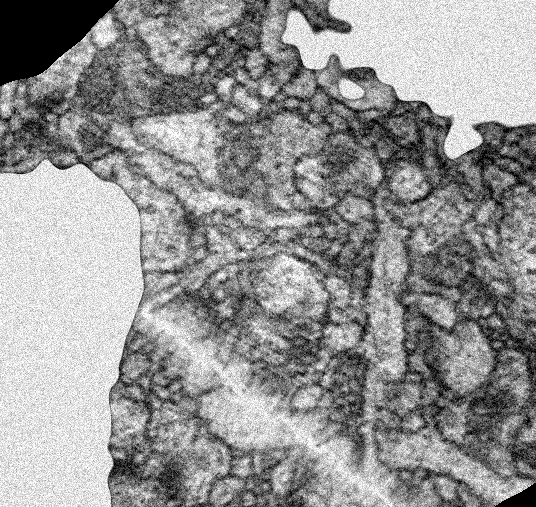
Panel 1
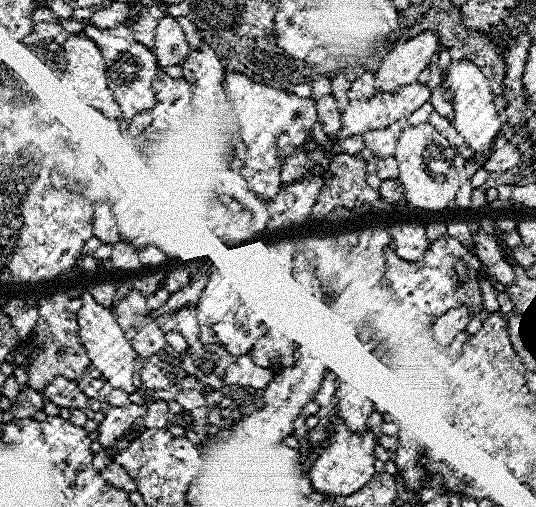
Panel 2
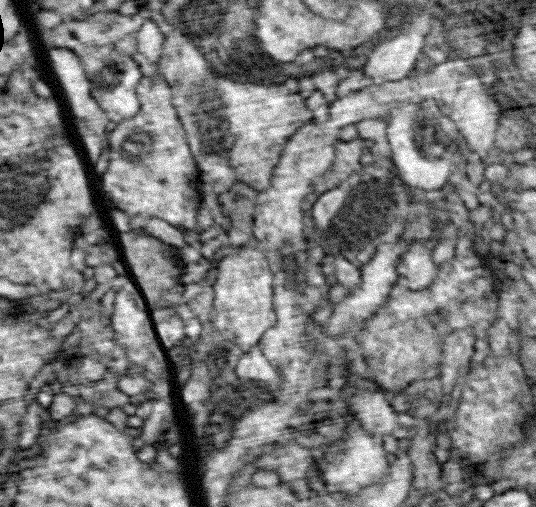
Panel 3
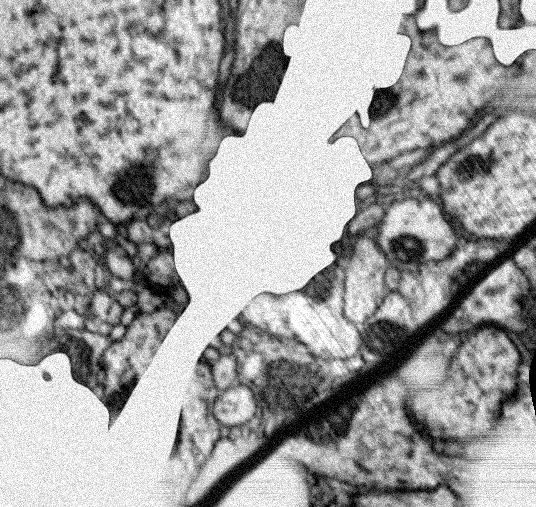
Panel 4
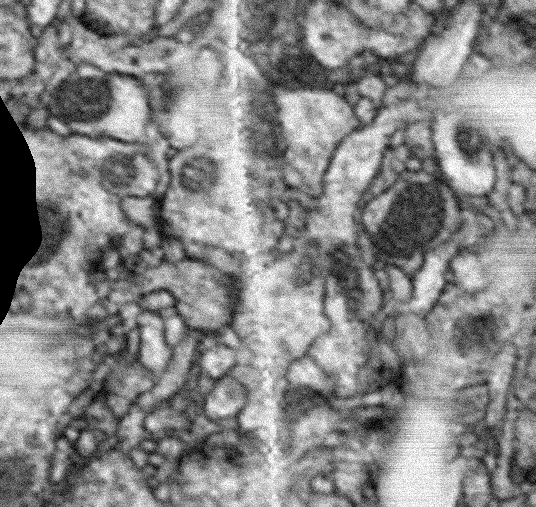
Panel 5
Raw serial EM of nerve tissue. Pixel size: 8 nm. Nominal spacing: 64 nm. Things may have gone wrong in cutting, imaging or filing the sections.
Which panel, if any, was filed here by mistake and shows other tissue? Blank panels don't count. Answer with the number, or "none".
4

